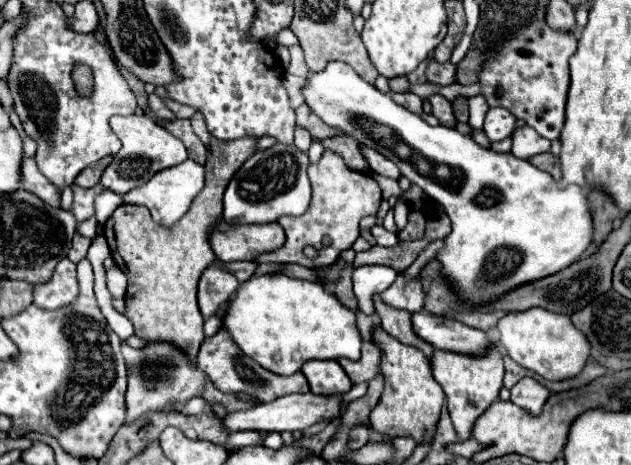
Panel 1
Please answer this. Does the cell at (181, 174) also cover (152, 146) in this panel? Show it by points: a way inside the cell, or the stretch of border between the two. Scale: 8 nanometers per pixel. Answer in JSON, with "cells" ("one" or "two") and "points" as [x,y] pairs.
{"cells":"two","points":[[123,197],[127,192],[131,192],[132,189],[140,188],[140,185],[147,183],[157,172],[162,172],[167,168],[182,164],[188,157]]}

